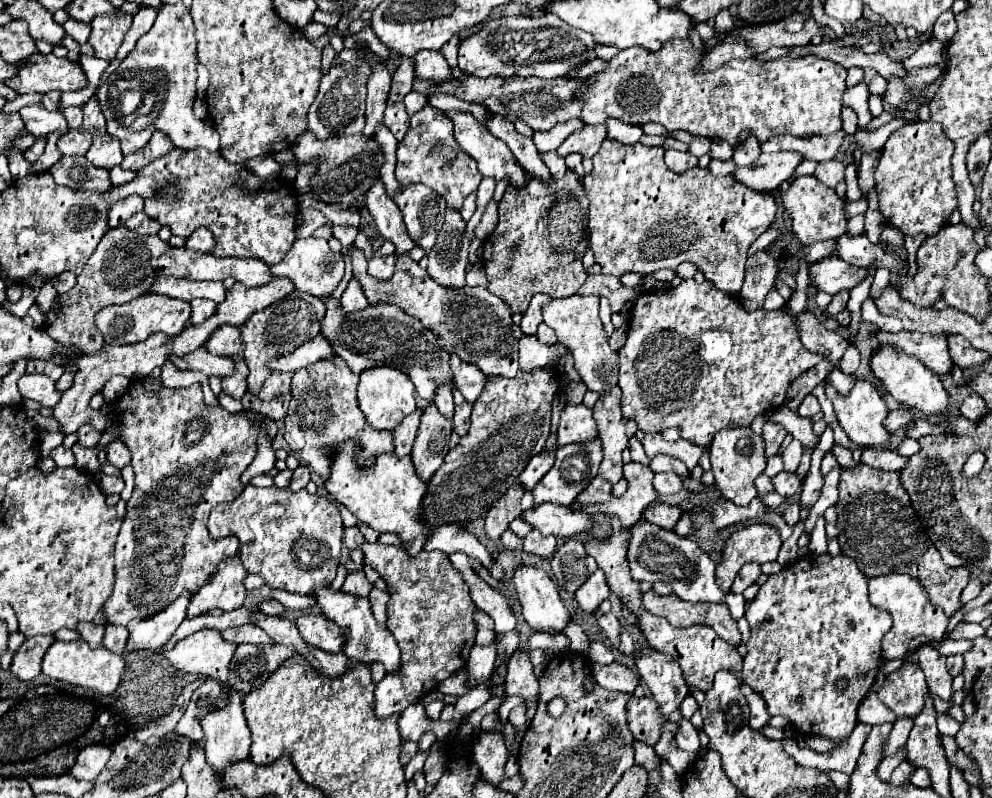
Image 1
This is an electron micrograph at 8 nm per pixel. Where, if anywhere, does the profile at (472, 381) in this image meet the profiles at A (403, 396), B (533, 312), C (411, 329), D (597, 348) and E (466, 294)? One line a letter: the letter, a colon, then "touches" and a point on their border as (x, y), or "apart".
A: apart
B: apart
C: touches (450, 369)
D: apart
E: touches (470, 363)

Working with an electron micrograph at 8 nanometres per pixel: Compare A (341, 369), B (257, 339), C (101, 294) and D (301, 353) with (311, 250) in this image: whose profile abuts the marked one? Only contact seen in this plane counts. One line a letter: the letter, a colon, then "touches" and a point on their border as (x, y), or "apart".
A: apart
B: touches (309, 293)
C: touches (270, 271)
D: apart

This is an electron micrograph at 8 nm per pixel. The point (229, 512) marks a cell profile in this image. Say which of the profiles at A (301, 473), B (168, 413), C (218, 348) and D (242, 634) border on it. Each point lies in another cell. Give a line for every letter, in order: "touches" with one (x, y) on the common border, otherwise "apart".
A: touches (296, 490)
B: touches (225, 536)
C: apart
D: apart

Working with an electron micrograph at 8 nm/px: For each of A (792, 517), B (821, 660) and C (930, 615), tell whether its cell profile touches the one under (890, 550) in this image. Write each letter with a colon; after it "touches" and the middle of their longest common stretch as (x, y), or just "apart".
A: apart
B: touches (855, 563)
C: touches (922, 587)

